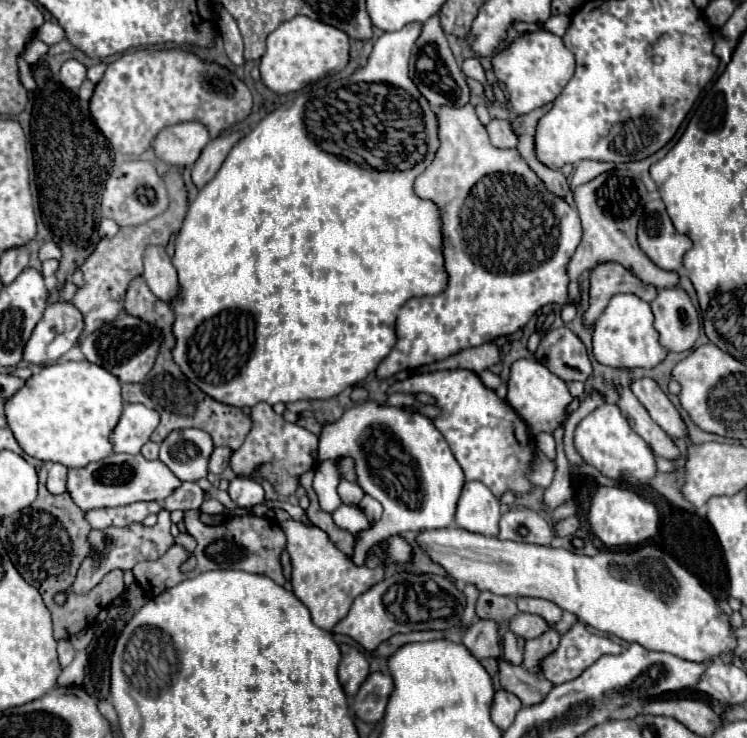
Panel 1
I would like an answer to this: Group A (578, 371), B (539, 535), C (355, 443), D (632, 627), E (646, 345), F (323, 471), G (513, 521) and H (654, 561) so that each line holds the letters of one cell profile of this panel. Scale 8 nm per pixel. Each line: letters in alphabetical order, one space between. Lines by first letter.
A
B G
C
D H
E
F

